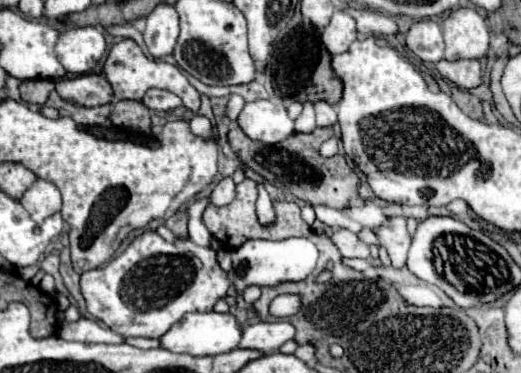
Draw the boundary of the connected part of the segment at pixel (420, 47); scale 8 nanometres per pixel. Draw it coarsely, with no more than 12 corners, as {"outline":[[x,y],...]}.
{"outline":[[411,25],[407,47],[425,63],[443,59],[441,25]]}

